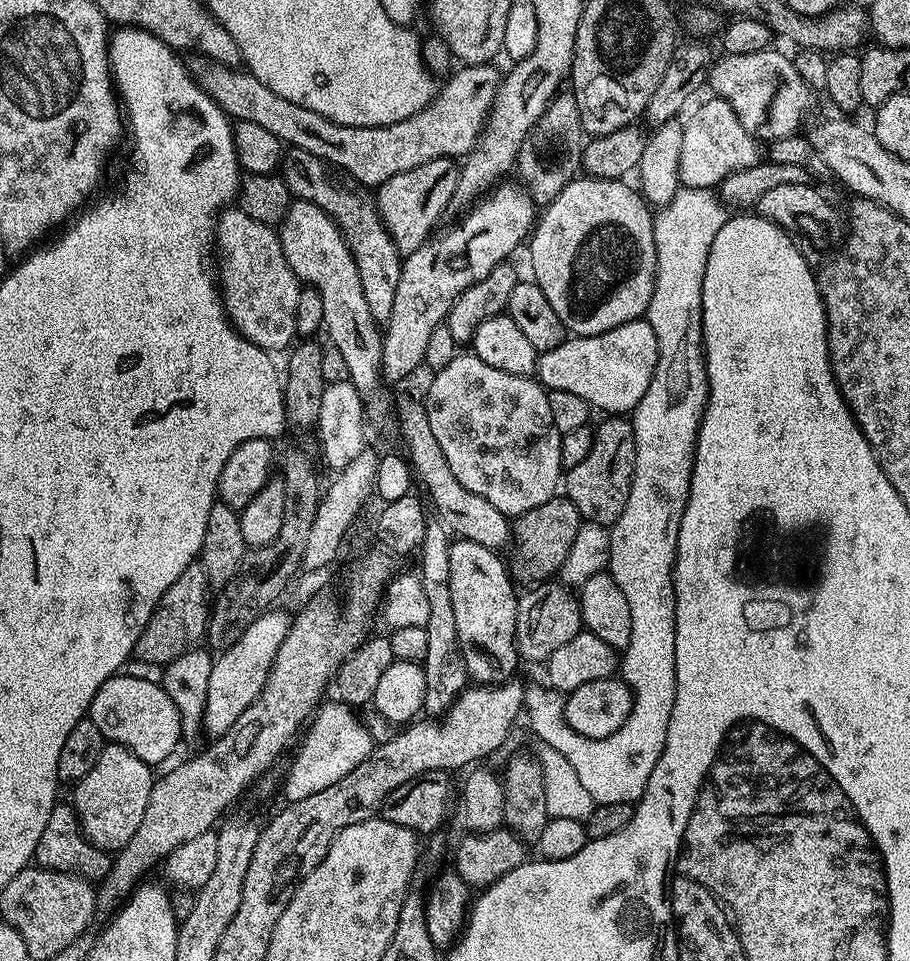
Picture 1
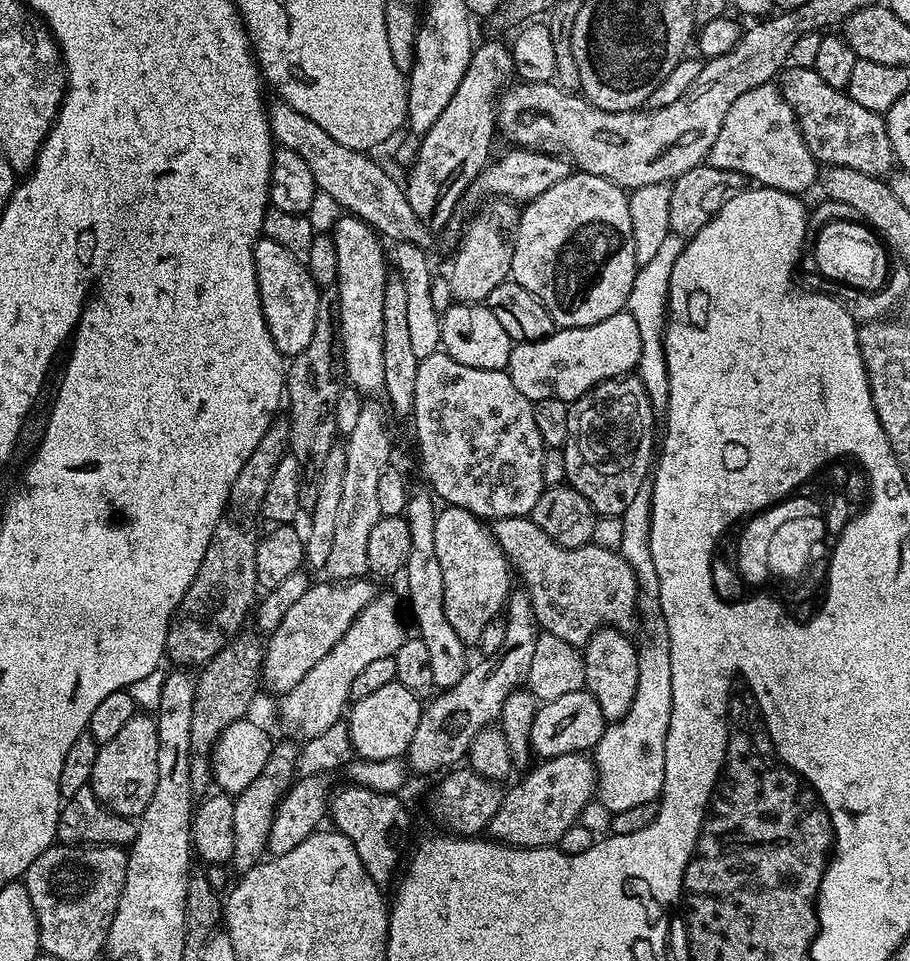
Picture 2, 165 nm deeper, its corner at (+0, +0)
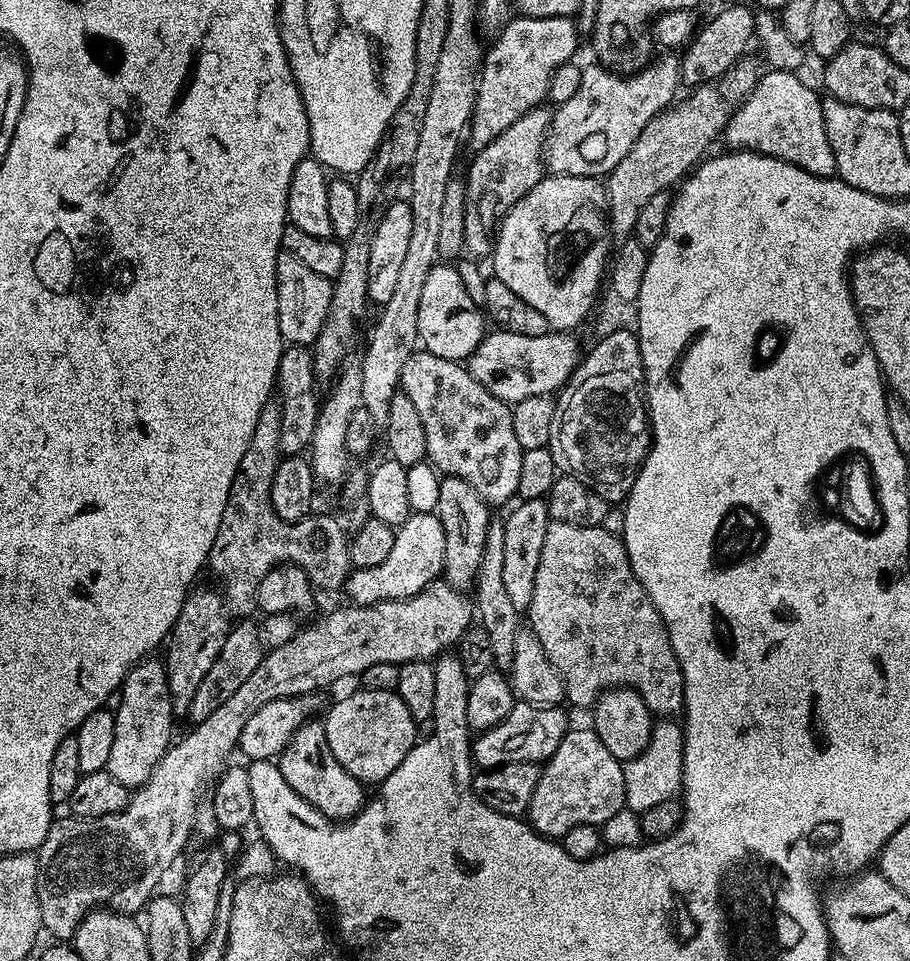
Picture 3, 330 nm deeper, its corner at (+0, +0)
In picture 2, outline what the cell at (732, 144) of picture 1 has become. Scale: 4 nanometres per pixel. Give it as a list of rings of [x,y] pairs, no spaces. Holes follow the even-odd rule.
[[[772,82],[754,86],[754,90],[746,90],[746,94],[738,94],[734,106],[730,106],[726,119],[722,121],[718,138],[714,138],[714,146],[710,146],[706,164],[738,172],[765,188],[793,194],[804,194],[818,180],[818,162],[802,138],[800,121],[779,87]]]

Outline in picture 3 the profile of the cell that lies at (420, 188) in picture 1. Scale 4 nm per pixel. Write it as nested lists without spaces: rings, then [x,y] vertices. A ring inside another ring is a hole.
[[[517,15],[499,29],[498,35],[492,49],[489,52],[487,49],[483,55],[476,85],[476,109],[472,111],[470,121],[470,140],[472,136],[476,150],[498,138],[502,130],[514,126],[522,114],[545,103],[553,74],[573,59],[578,31],[575,19],[566,16],[530,18]]]

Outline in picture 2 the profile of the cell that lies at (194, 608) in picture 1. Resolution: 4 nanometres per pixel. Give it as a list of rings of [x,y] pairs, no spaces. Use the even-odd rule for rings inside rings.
[[[228,518],[221,519],[210,538],[210,546],[206,546],[206,554],[202,554],[202,566],[198,566],[198,574],[194,574],[194,582],[190,582],[190,590],[176,607],[172,621],[166,634],[164,651],[167,659],[173,660],[176,666],[202,666],[214,654],[218,654],[227,646],[229,640],[245,627],[244,618],[253,611],[258,600],[258,585],[256,582],[256,567],[254,554],[256,553],[257,537],[251,536],[244,528],[231,524]]]

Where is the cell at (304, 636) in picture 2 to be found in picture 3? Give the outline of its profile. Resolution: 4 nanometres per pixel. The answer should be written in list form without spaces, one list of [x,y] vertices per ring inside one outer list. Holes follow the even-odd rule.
[[[413,512],[405,524],[396,528],[394,547],[386,562],[378,566],[355,569],[349,575],[346,593],[353,605],[374,606],[378,602],[390,602],[410,598],[443,573],[446,558],[446,534],[442,534],[442,522],[433,513]]]

